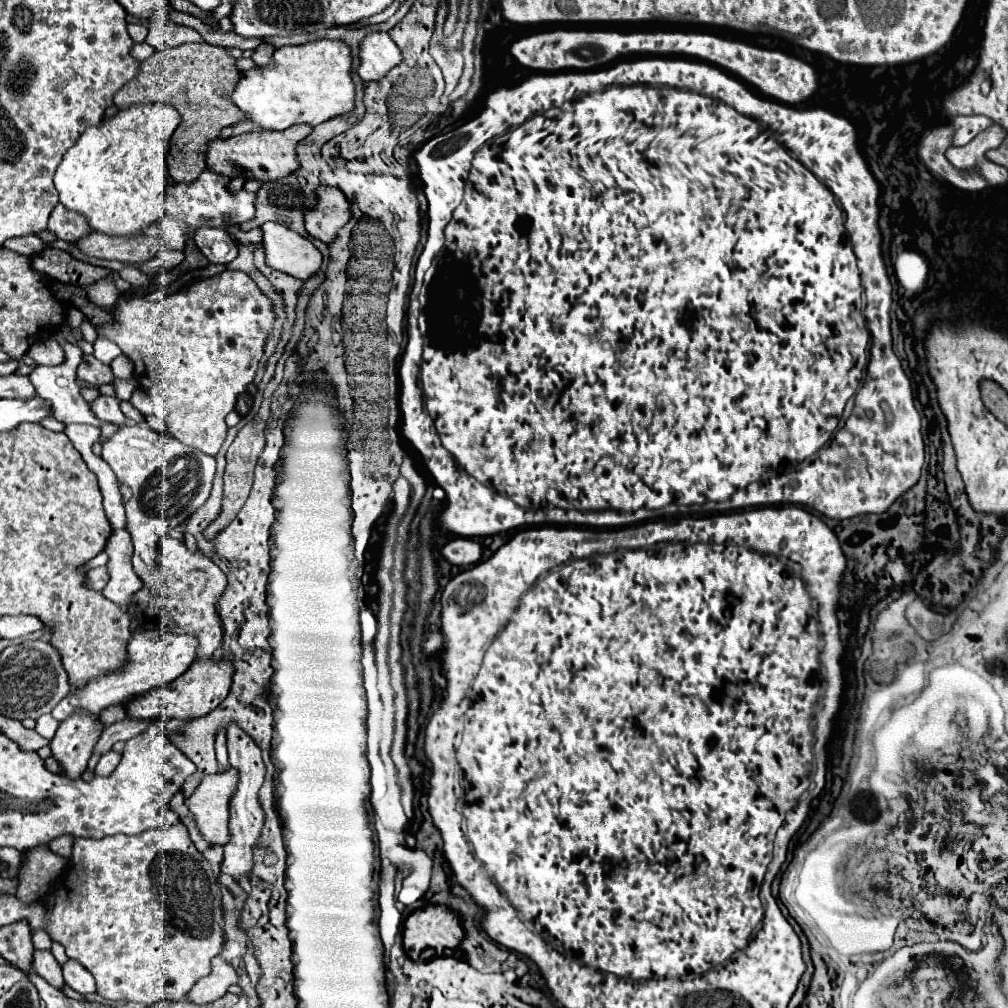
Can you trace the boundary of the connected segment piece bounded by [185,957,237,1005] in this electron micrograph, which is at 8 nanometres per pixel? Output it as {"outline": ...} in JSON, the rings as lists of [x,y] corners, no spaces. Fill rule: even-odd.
{"outline":[[[215,957],[211,963],[211,973],[201,977],[193,985],[193,989],[185,995],[185,1001],[191,1001],[195,1005],[207,1005],[207,1003],[223,997],[227,993],[227,987],[235,981],[237,981],[235,969],[227,961]]]}

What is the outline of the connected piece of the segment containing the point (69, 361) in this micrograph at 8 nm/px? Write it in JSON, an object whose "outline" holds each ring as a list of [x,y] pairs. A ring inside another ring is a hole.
{"outline":[[[60,332],[54,335],[54,339],[63,347],[65,352],[65,361],[61,365],[55,365],[55,367],[45,367],[45,365],[35,365],[31,375],[29,375],[29,381],[33,383],[33,387],[37,389],[37,393],[47,399],[51,403],[51,407],[55,409],[55,419],[69,425],[69,423],[91,423],[91,425],[101,425],[99,419],[95,419],[95,415],[91,415],[91,409],[87,407],[87,401],[81,397],[79,389],[77,389],[77,379],[75,379],[75,369],[77,365],[81,363],[83,359],[83,351],[69,343],[67,339],[64,339]]]}

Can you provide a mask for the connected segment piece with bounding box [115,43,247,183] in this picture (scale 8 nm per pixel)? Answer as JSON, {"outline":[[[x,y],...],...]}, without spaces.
{"outline":[[[187,43],[175,49],[155,51],[147,61],[143,61],[139,75],[117,91],[115,105],[119,109],[129,109],[139,103],[171,103],[179,111],[181,123],[169,145],[167,173],[175,183],[193,183],[205,169],[207,143],[217,139],[223,127],[247,121],[247,117],[231,103],[231,91],[235,89],[239,75],[235,59],[229,57],[225,49],[209,43]]]}

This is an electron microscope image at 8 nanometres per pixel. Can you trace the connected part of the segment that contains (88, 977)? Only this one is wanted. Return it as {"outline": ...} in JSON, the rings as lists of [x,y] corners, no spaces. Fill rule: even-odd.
{"outline":[[[69,959],[63,965],[63,977],[65,977],[65,983],[69,987],[73,987],[81,995],[95,993],[95,979],[93,979],[93,975],[81,963]]]}

